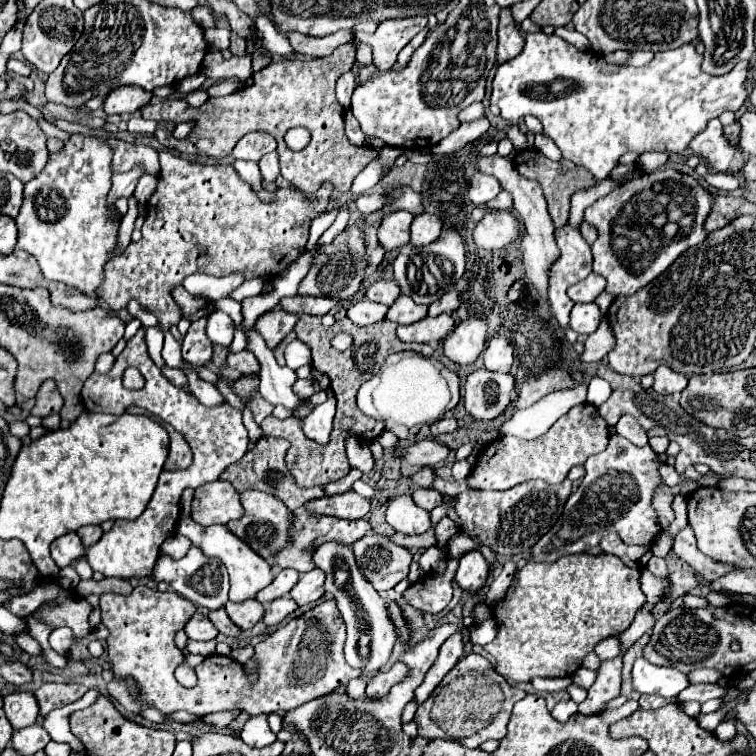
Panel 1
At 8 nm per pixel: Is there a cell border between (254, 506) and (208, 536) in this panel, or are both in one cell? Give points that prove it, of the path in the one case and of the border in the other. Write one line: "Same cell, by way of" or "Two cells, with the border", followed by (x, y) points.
Two cells, with the border (226, 525), (230, 532), (235, 534), (235, 537), (239, 537), (241, 541), (247, 543), (255, 553), (258, 553), (263, 559), (271, 561)

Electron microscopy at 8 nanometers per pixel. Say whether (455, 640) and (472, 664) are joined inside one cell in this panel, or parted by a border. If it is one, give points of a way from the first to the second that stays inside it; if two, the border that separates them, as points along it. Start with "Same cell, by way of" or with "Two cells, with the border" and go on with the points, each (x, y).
Two cells, with the border (435, 690), (441, 684), (441, 681), (449, 674), (449, 671), (451, 671), (451, 669), (454, 669), (455, 665), (464, 657)

